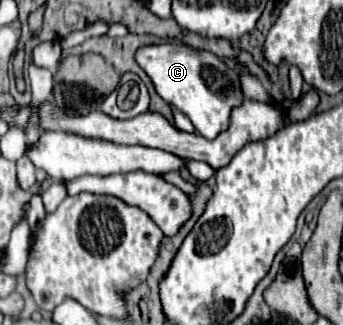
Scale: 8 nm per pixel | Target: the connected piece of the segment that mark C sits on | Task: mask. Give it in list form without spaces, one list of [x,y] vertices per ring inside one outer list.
[[[181,43],[143,45],[135,53],[135,61],[157,87],[157,95],[183,111],[195,125],[195,131],[205,139],[215,139],[217,133],[225,131],[231,109],[243,101],[237,71],[229,69],[217,55],[209,51],[199,51]]]

